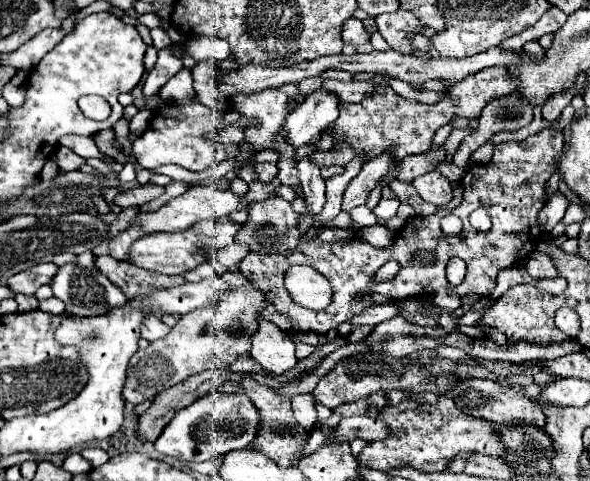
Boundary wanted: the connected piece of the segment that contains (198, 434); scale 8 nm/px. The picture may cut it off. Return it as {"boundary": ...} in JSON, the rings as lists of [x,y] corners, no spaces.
{"boundary":[[[205,395],[181,409],[169,427],[155,441],[155,449],[167,457],[191,463],[203,463],[233,449],[245,449],[259,431],[259,411],[251,399],[243,395]]]}

